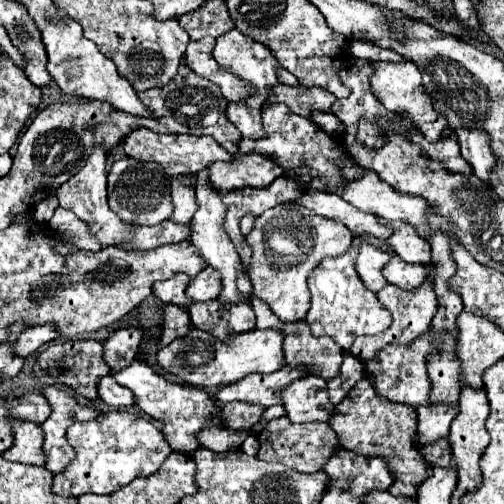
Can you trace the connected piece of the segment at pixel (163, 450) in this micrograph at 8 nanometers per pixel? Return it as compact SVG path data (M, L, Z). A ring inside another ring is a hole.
M116 410L116 412L108 412L98 416L96 420L90 422L76 422L66 430L66 440L68 444L74 448L76 458L66 466L66 470L54 474L54 482L52 482L52 492L60 494L60 496L80 496L80 494L110 494L126 484L130 484L136 478L146 478L152 476L164 458L168 458L172 454L172 446L168 444L168 440L164 438L162 430L158 430L154 426L154 422L126 412L126 410Z

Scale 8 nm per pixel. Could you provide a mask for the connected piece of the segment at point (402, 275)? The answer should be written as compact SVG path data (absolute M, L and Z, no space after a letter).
M392 254L390 262L382 268L382 276L390 284L398 284L400 288L412 290L412 288L416 288L416 284L420 284L420 280L426 276L426 272L424 272L422 264L408 264L400 256Z

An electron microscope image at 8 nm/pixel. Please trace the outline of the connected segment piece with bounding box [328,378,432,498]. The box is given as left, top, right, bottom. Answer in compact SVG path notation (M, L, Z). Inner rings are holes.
M362 378L336 406L336 412L332 414L328 424L338 434L338 440L344 448L360 456L378 456L388 464L388 472L394 476L394 482L388 488L392 496L404 494L416 498L418 484L432 474L432 466L420 468L420 450L416 448L416 420L418 414L412 406L382 400L380 396L376 396L372 384Z

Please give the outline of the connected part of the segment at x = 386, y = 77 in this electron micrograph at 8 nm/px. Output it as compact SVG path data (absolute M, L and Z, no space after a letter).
M378 60L378 62L374 62L374 72L370 74L370 88L372 88L372 94L390 112L406 114L410 118L410 122L428 140L440 140L440 132L444 128L448 128L448 122L440 114L434 112L432 100L428 100L428 96L422 96L424 92L420 92L420 70L410 60L402 60L402 62L384 62L384 60Z

